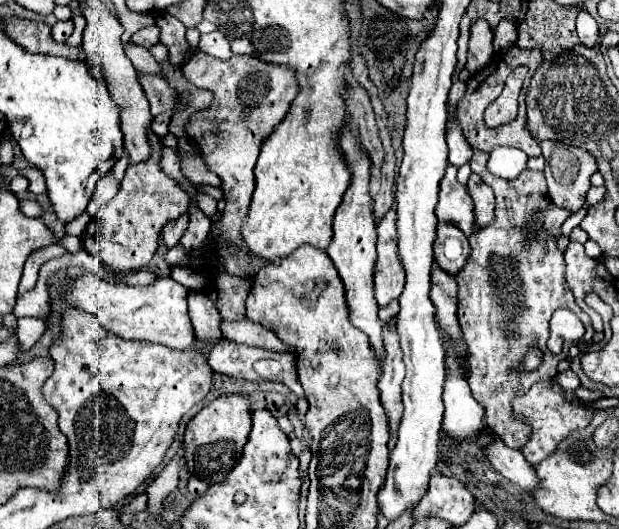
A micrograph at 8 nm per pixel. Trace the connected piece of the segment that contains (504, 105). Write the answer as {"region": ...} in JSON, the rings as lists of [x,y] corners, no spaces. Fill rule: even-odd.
{"region":[[[519,66],[507,78],[507,84],[505,84],[501,96],[485,110],[484,122],[486,126],[496,128],[511,122],[517,116],[517,96],[519,96],[525,74],[527,74],[527,68]]]}

